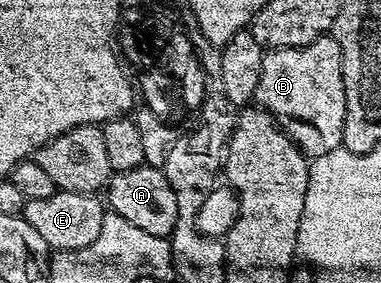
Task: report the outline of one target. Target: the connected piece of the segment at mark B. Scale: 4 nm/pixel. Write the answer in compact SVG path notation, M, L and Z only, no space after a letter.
M332 34L321 35L306 47L266 50L256 102L278 120L293 119L287 134L306 159L318 159L342 146L345 90L341 50Z

